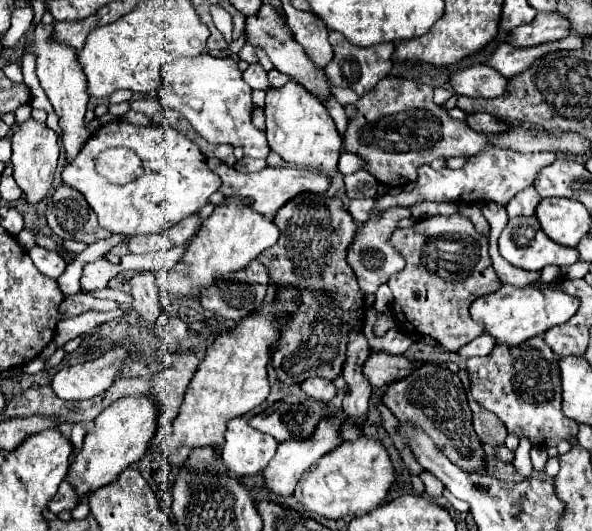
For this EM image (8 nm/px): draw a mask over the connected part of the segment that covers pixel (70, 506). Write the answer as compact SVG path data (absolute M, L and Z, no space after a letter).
M64 480L64 482L60 484L56 496L50 500L48 508L50 508L50 512L60 514L62 510L74 510L74 508L78 506L78 502L80 502L80 498L78 498L74 486L72 486L68 480Z

